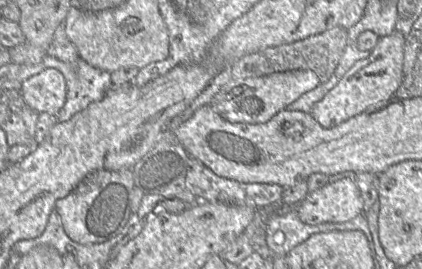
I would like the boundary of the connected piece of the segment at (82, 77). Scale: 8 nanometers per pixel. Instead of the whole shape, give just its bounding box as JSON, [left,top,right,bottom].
[42,55,113,122]

